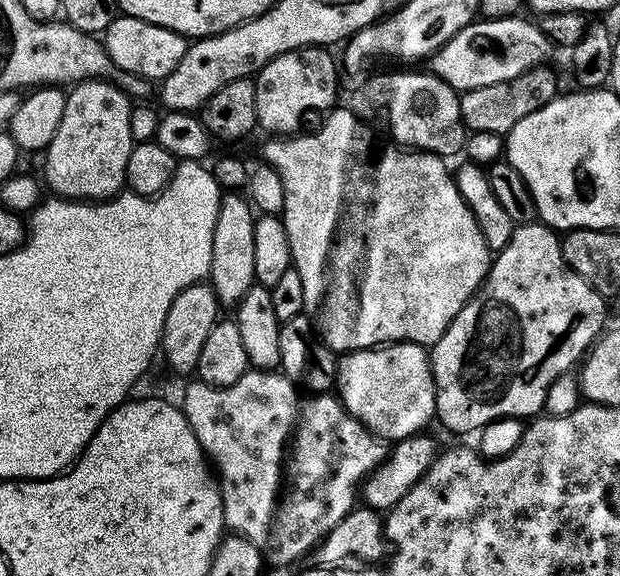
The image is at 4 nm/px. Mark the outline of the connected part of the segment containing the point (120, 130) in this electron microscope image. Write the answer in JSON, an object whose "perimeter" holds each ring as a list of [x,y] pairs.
{"perimeter":[[[86,79],[84,83],[76,83],[67,91],[65,113],[61,113],[61,125],[57,125],[57,133],[53,133],[53,141],[45,148],[47,160],[43,163],[42,178],[52,187],[54,194],[60,199],[76,201],[102,201],[114,199],[124,190],[127,182],[127,166],[129,153],[133,146],[130,135],[130,115],[132,100],[116,83],[105,79]]]}

